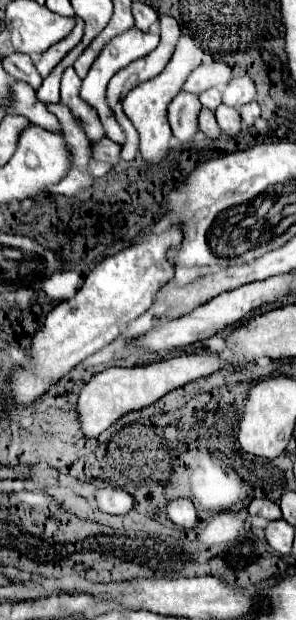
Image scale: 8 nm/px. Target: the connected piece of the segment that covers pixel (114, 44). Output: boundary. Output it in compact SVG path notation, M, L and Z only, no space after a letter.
M133 26L133 28L129 28L127 32L115 36L113 40L107 42L107 46L101 50L101 54L97 56L97 60L93 62L89 74L83 78L83 86L81 86L81 92L79 92L79 94L81 94L81 100L85 100L93 110L97 110L99 120L101 120L103 130L105 130L105 136L107 136L109 140L113 140L113 142L123 144L125 134L123 134L123 130L119 128L119 124L115 122L115 116L113 116L111 108L109 108L107 102L105 102L105 88L107 88L109 80L113 78L113 74L115 74L117 70L125 68L125 66L131 64L133 60L139 60L139 58L147 56L149 52L153 52L153 50L157 48L157 44L159 44L159 34L153 34L153 32L141 32L139 28Z

